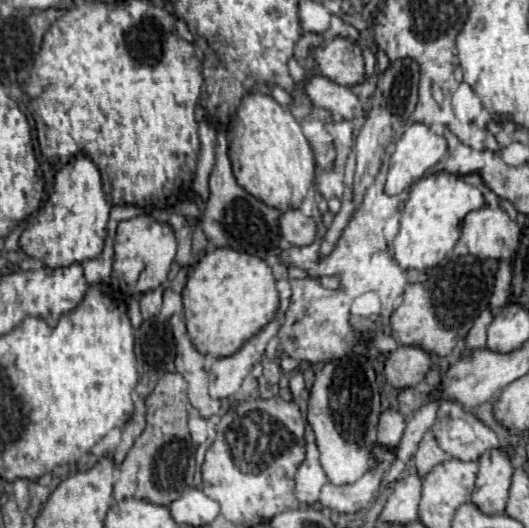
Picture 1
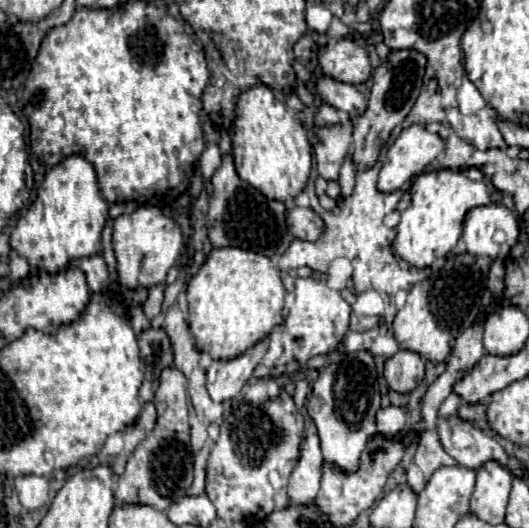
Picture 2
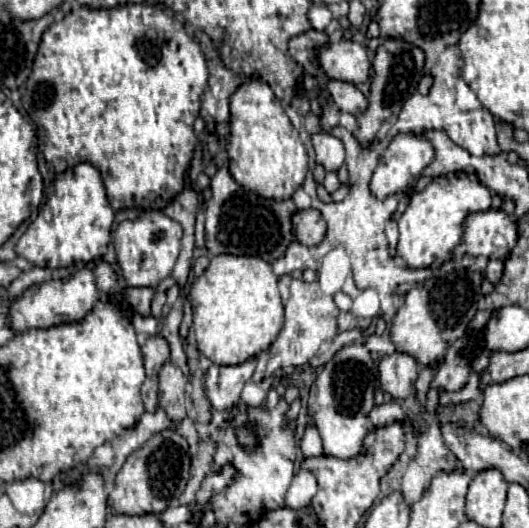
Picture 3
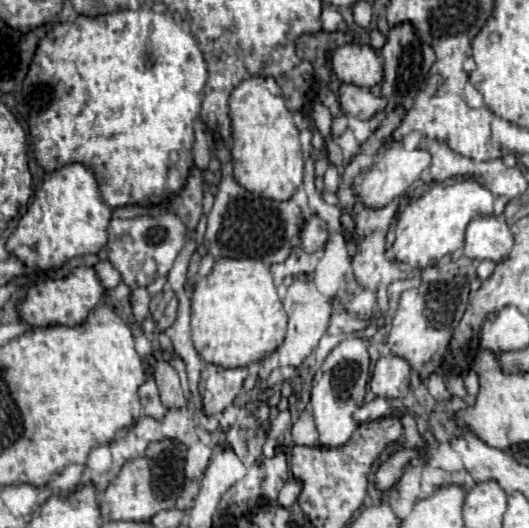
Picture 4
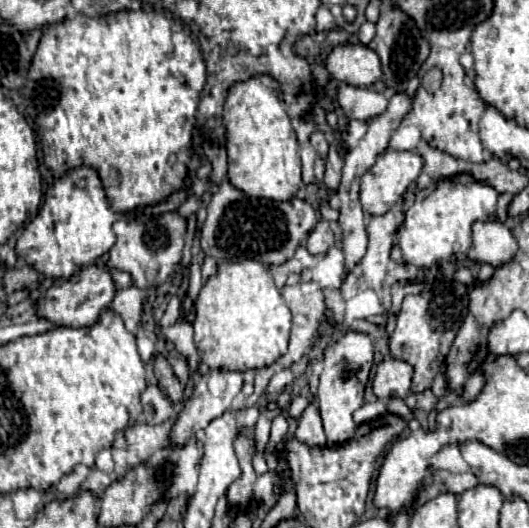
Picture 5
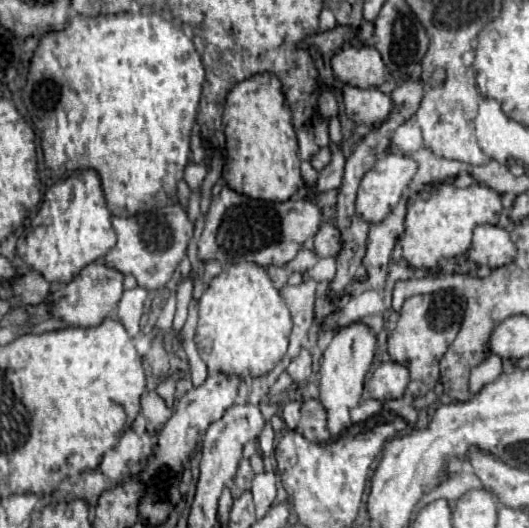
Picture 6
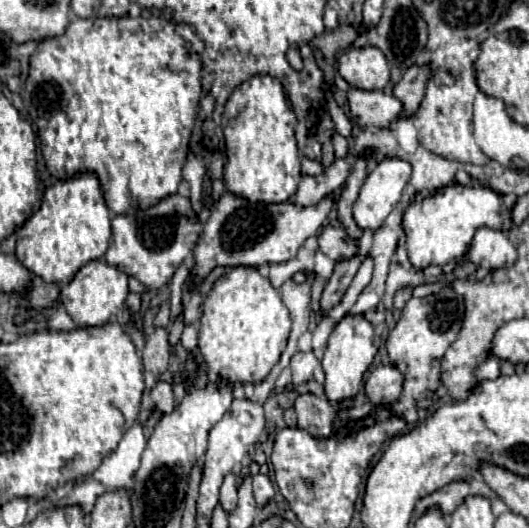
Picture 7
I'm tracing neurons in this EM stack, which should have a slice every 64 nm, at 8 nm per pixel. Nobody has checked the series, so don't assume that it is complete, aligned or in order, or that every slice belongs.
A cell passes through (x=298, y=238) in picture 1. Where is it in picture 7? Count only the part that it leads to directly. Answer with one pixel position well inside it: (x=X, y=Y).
(x=335, y=243)

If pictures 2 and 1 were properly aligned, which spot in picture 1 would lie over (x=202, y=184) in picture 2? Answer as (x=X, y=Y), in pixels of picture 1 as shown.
(x=197, y=189)

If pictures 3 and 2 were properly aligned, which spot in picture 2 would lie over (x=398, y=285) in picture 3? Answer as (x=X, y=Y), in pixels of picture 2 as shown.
(x=400, y=286)

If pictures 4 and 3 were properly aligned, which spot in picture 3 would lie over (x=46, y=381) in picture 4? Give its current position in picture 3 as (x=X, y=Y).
(x=49, y=381)

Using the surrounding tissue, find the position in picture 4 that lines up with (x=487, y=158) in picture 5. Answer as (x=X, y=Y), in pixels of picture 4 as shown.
(x=489, y=161)

